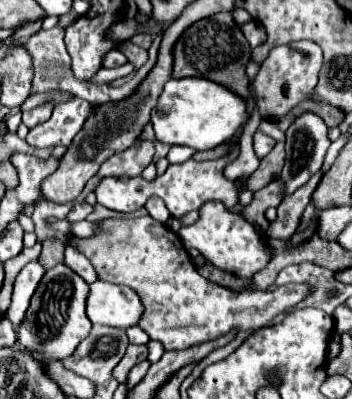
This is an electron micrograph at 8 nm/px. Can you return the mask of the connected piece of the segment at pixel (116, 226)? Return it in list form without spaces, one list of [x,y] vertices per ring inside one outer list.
[[[151,216],[109,218],[99,224],[101,236],[95,236],[93,240],[75,238],[73,246],[91,260],[101,280],[129,286],[137,292],[145,304],[145,316],[139,326],[151,340],[161,342],[165,350],[185,350],[203,344],[205,340],[215,340],[231,328],[263,328],[309,294],[309,286],[305,284],[285,284],[263,292],[235,292],[219,286],[197,272],[179,236]]]

